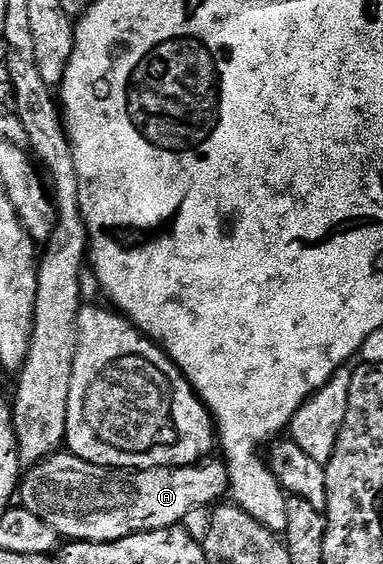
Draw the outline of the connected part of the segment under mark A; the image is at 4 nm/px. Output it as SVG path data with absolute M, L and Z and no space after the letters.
M60 450L54 456L47 457L41 463L36 464L34 468L26 469L25 475L21 480L21 504L28 508L37 518L45 521L52 530L61 538L66 538L71 542L90 542L93 544L109 544L113 540L120 540L126 536L132 536L138 532L152 532L162 528L174 528L182 525L190 512L198 508L207 508L220 503L222 496L226 497L229 492L229 479L227 477L227 466L222 459L208 458L197 464L187 464L183 468L140 468L132 470L129 468L106 468L85 462L81 458L72 456L70 451Z

